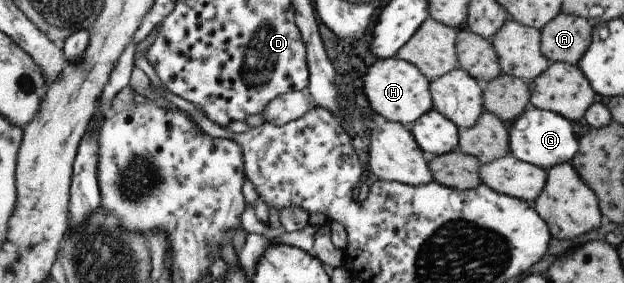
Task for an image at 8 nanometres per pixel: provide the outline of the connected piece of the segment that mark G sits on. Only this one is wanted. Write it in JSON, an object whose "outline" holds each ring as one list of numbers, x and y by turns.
{"outline":[[534,105,528,106,528,110,522,115,528,121,526,129,520,130,513,124,509,124,511,152,516,155,516,158,535,164,547,171,554,165,570,162,579,150,579,140,576,140,572,124,568,122,568,119,564,120,562,115,539,109]]}

